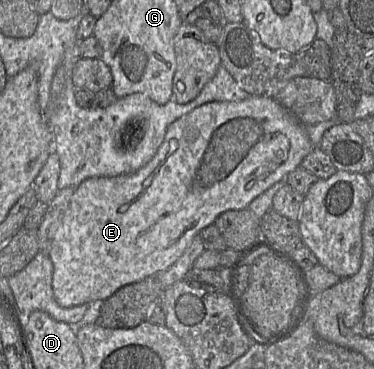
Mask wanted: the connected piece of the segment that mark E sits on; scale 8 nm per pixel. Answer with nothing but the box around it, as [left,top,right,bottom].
[47,96,318,308]

